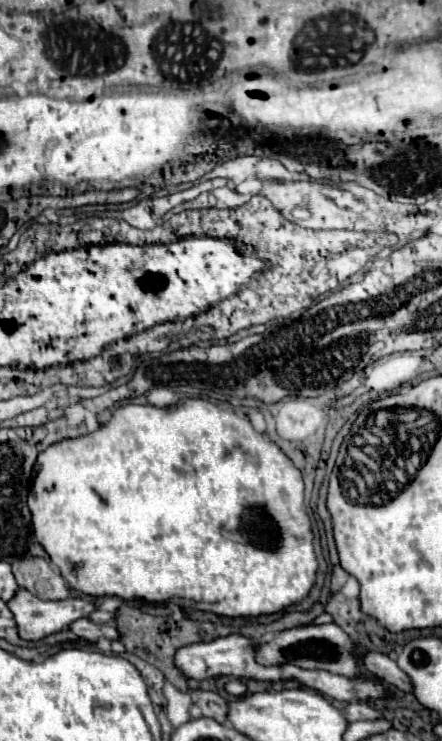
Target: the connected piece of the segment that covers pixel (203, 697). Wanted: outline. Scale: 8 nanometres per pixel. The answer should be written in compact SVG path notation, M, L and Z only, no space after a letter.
M192 691L192 699L202 709L204 717L212 717L212 719L220 721L222 725L226 723L228 699L224 699L218 693L210 693L210 691Z

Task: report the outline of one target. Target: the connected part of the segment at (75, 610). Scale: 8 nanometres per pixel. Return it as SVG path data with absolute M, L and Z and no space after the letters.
M20 589L12 601L8 601L10 611L18 623L18 633L26 641L38 641L52 633L70 627L76 619L88 617L96 605L86 599L70 597L64 601L42 601Z

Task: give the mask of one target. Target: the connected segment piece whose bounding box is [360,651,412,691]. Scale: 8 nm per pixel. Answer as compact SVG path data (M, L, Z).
M368 651L368 653L364 653L360 657L360 665L366 667L376 677L380 677L382 681L386 681L388 685L394 685L394 687L398 687L402 691L412 691L408 675L388 655L376 653L376 651Z

